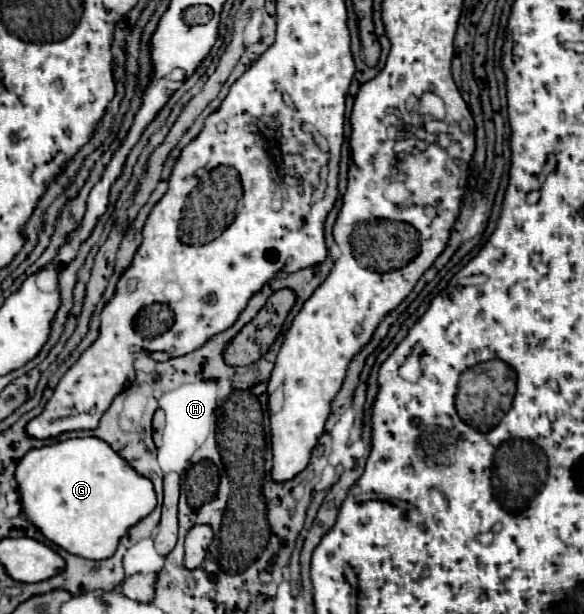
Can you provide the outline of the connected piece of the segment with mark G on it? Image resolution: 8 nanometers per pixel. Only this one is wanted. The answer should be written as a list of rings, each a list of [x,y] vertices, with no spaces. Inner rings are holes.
[[[98,437],[66,439],[40,449],[30,449],[16,467],[16,481],[24,515],[58,547],[94,561],[112,557],[128,529],[136,525],[136,521],[148,517],[158,503],[152,481],[136,473],[136,469],[132,469],[106,441],[100,441]]]

